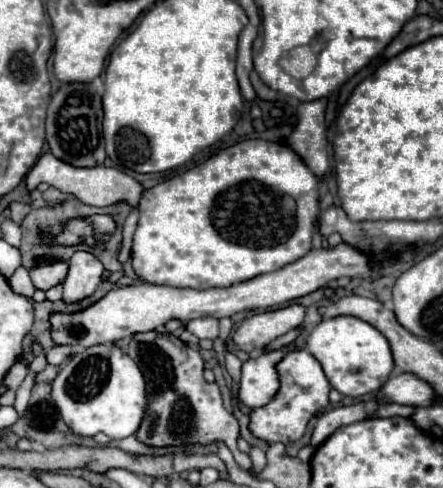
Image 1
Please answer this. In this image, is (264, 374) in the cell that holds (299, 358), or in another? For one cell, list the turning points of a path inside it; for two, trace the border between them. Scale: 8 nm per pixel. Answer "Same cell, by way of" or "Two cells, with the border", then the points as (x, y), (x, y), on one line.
Two cells, with the border (251, 410), (266, 405), (276, 394), (279, 387), (279, 379), (275, 368), (285, 353)

